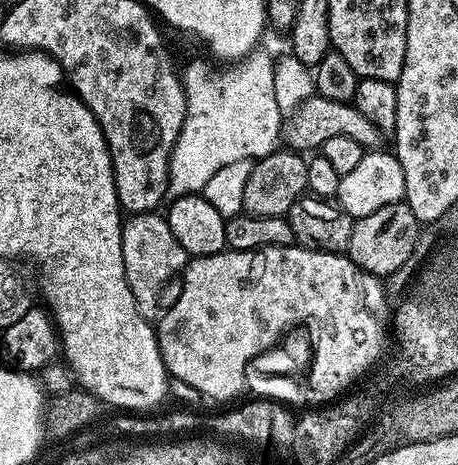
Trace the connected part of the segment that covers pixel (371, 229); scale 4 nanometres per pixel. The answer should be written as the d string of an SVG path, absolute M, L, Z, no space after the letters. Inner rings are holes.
M407 201L386 205L386 209L378 209L378 213L370 213L370 217L356 220L346 254L354 265L384 281L387 275L398 274L411 261L420 243L420 231L422 224L418 217L414 217L414 209L410 209Z

